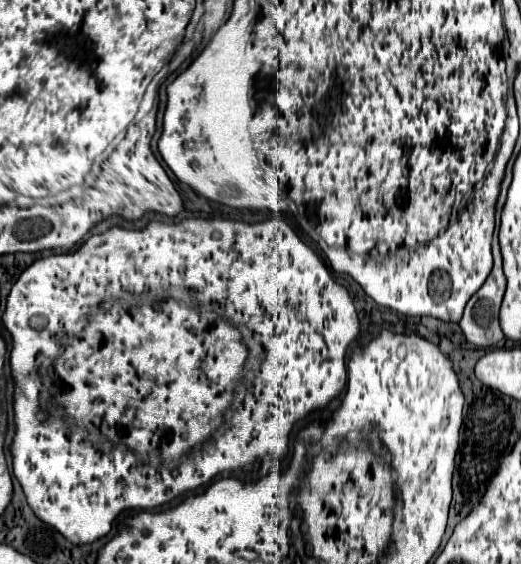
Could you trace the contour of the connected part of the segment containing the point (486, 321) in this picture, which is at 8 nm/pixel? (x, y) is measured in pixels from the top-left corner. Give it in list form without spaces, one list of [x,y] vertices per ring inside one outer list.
[[[497,239],[493,241],[493,271],[483,287],[469,299],[459,327],[465,339],[477,347],[491,347],[503,339],[499,327],[499,305],[505,293],[505,275]]]

